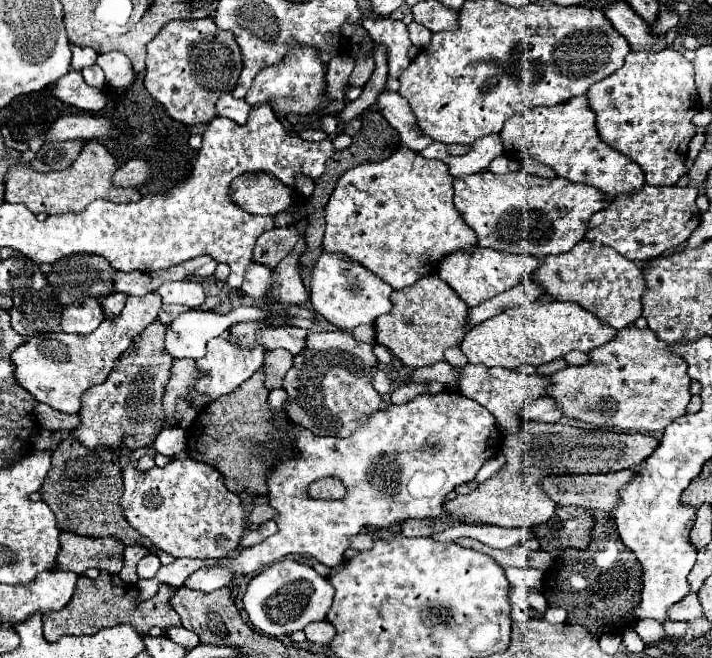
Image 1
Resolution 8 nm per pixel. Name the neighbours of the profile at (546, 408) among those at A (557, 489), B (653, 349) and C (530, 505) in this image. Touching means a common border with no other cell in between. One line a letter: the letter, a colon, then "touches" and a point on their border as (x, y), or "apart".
A: apart
B: touches (557, 404)
C: touches (540, 421)

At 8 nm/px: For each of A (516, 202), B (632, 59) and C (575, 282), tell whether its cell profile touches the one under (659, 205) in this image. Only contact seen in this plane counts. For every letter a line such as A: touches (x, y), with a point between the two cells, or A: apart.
A: touches (588, 219)
B: touches (659, 184)
C: touches (611, 248)

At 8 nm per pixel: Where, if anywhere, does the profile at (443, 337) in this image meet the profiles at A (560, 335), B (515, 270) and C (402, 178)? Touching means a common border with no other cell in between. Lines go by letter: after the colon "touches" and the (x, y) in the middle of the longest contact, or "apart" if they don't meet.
A: touches (463, 336)
B: touches (453, 289)
C: touches (415, 281)

